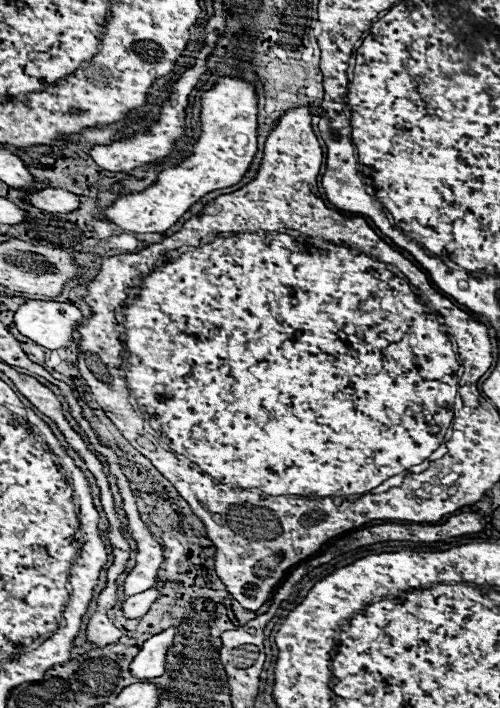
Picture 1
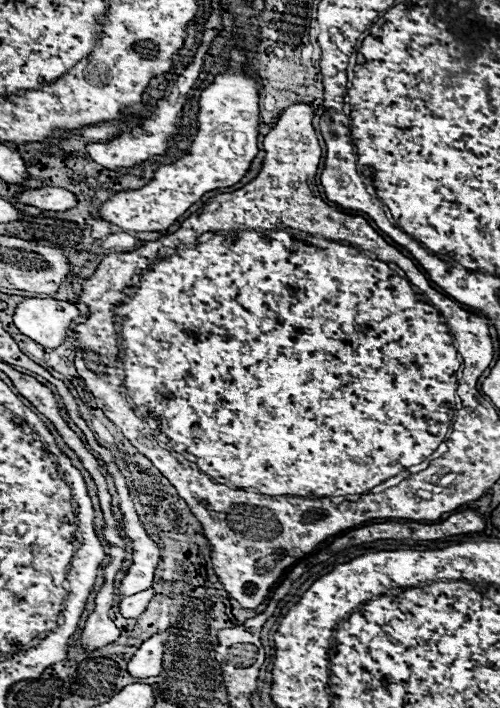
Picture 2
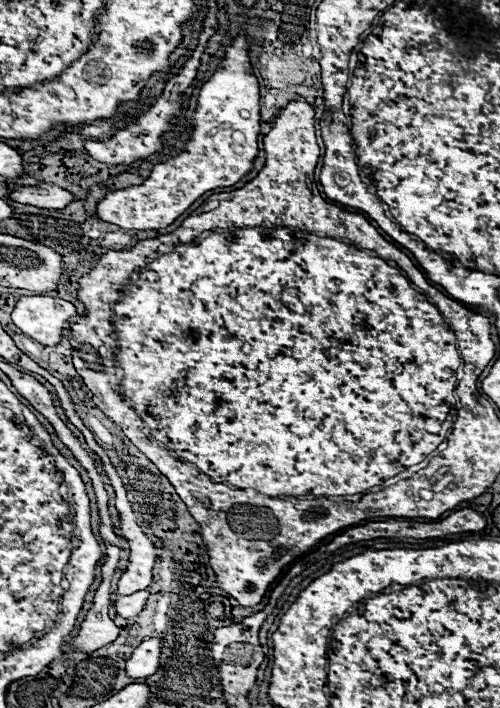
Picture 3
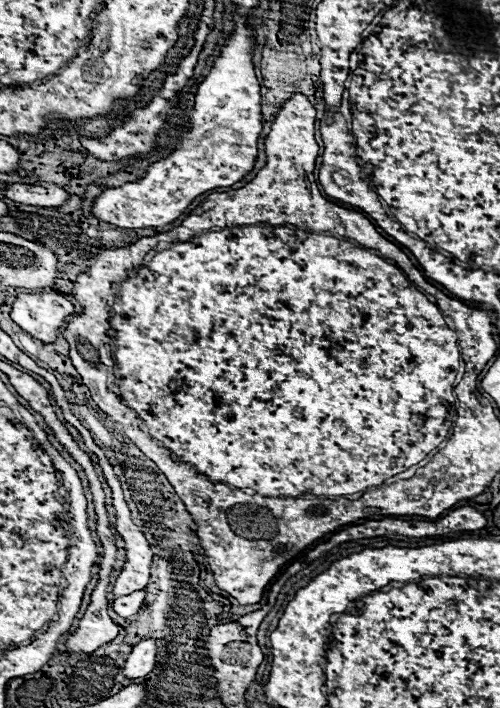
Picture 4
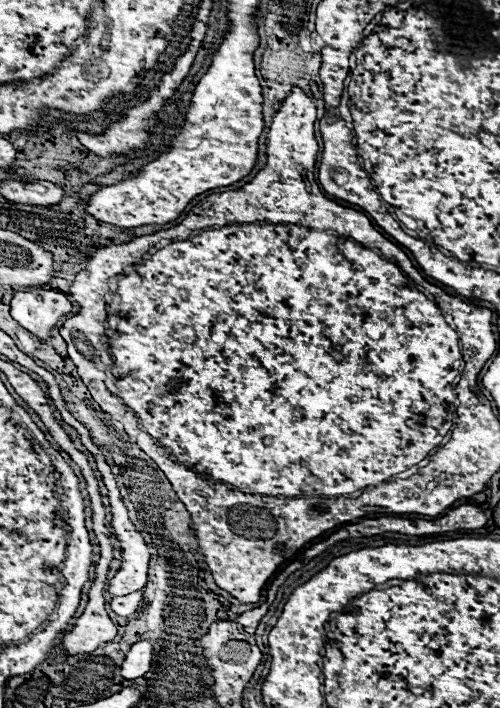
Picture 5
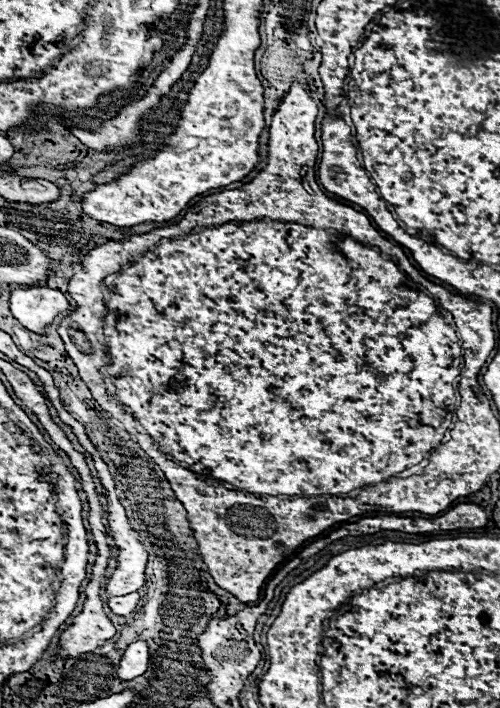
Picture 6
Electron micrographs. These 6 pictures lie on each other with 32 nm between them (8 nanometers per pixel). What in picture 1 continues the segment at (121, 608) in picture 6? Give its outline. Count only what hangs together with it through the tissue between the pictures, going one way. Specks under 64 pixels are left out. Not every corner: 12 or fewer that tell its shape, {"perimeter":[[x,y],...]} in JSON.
{"perimeter":[[154,588],[122,602],[126,618],[140,618],[158,598]]}

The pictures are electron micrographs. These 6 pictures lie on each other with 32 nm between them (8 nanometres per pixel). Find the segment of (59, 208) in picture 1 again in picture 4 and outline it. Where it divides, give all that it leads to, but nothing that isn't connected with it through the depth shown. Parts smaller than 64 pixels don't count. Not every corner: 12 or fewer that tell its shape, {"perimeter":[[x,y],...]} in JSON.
{"perimeter":[[50,182],[4,184],[12,202],[56,208],[68,194]]}

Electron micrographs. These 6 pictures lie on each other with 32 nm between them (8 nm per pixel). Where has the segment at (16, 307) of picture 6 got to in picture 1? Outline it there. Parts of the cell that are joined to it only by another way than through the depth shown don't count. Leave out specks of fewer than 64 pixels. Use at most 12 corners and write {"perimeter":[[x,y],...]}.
{"perimeter":[[26,300],[20,334],[48,350],[68,346],[82,312],[56,300]]}

